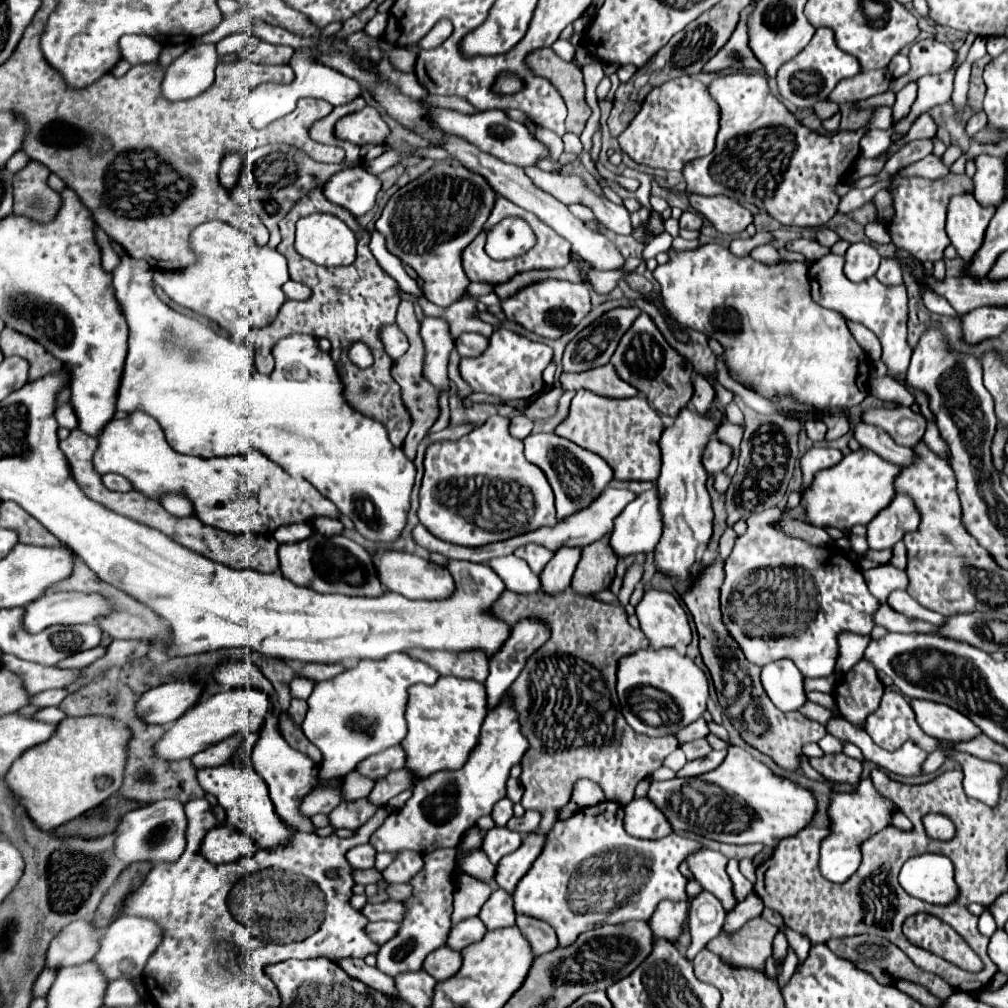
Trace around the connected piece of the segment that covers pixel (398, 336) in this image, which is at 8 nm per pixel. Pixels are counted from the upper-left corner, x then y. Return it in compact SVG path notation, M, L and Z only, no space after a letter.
M384 326L380 330L380 338L382 338L382 344L386 348L386 352L396 360L400 358L404 352L409 348L408 338L406 334L402 334L402 330L398 330L398 326Z

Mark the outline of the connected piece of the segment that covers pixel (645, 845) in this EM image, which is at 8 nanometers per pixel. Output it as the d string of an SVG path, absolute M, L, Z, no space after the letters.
M604 800L596 806L582 808L578 810L572 818L564 822L556 822L554 828L550 830L550 838L542 854L536 858L534 866L528 870L528 874L518 882L516 892L514 892L514 908L516 914L526 914L532 918L540 918L548 922L556 934L558 934L559 946L570 946L578 934L598 926L598 924L612 924L618 920L628 922L628 920L650 920L652 912L656 910L658 902L662 900L684 900L688 902L686 894L686 884L688 880L680 874L678 866L694 852L704 850L706 846L680 836L676 832L668 834L666 838L660 840L642 840L634 838L624 830L624 806L618 802Z

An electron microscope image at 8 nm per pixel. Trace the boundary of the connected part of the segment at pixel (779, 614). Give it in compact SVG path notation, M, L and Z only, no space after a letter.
M770 508L748 518L748 528L736 538L732 554L726 558L726 578L722 584L722 616L732 638L740 644L744 656L766 666L778 658L790 658L806 678L830 676L838 660L838 636L852 632L868 636L874 628L872 612L878 600L870 594L862 570L838 546L814 546L806 540L792 538L776 524L782 520L780 508Z

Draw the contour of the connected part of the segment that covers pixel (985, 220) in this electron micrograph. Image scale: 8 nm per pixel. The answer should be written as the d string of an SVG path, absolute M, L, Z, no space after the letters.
M972 194L954 196L948 206L948 222L946 232L960 254L962 260L972 262L974 254L980 250L984 242L986 228L994 216L996 208L982 208Z

